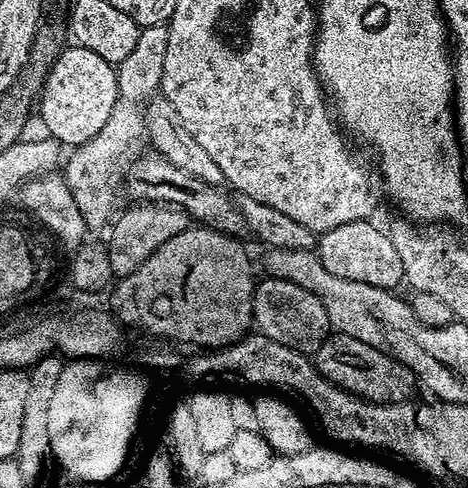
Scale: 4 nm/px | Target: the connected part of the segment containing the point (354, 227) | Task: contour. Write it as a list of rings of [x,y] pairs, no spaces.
[[[362,218],[323,231],[318,238],[318,253],[326,272],[346,280],[362,280],[366,284],[392,290],[399,282],[405,281],[402,256],[398,256],[391,233],[374,223]]]

